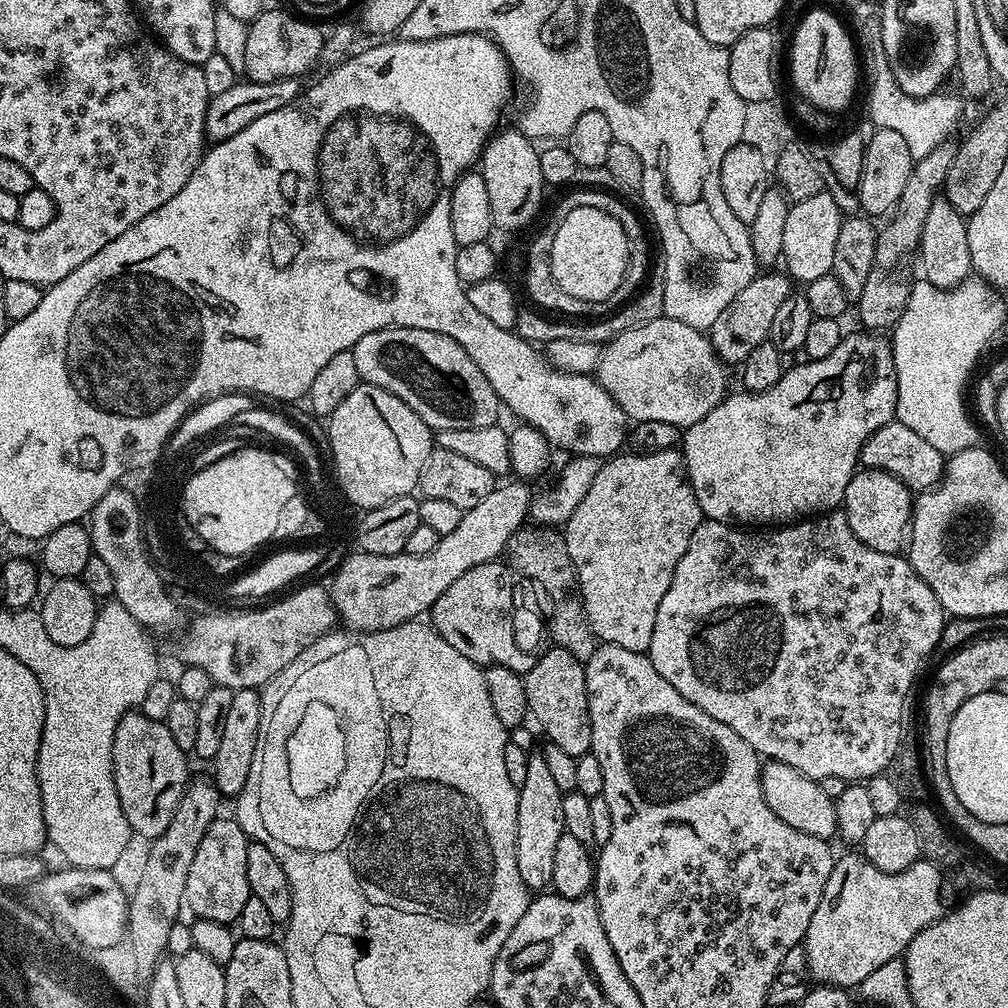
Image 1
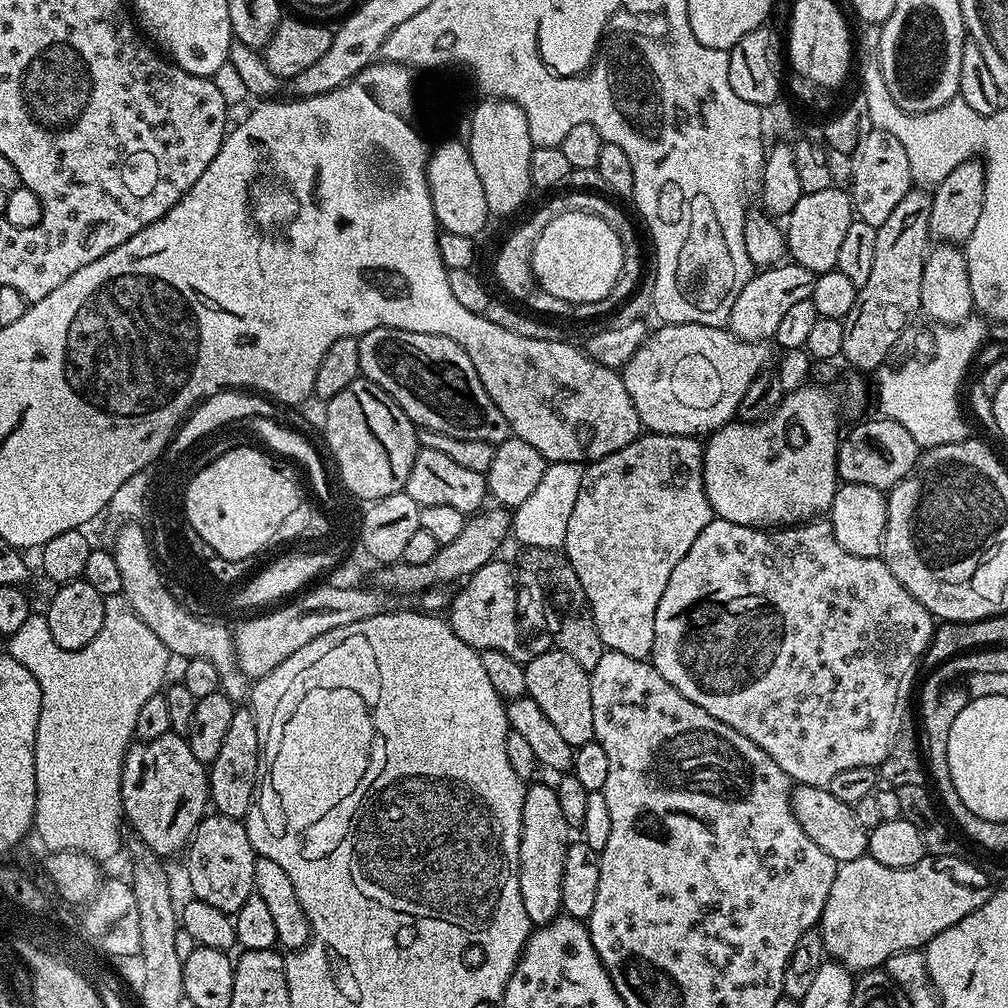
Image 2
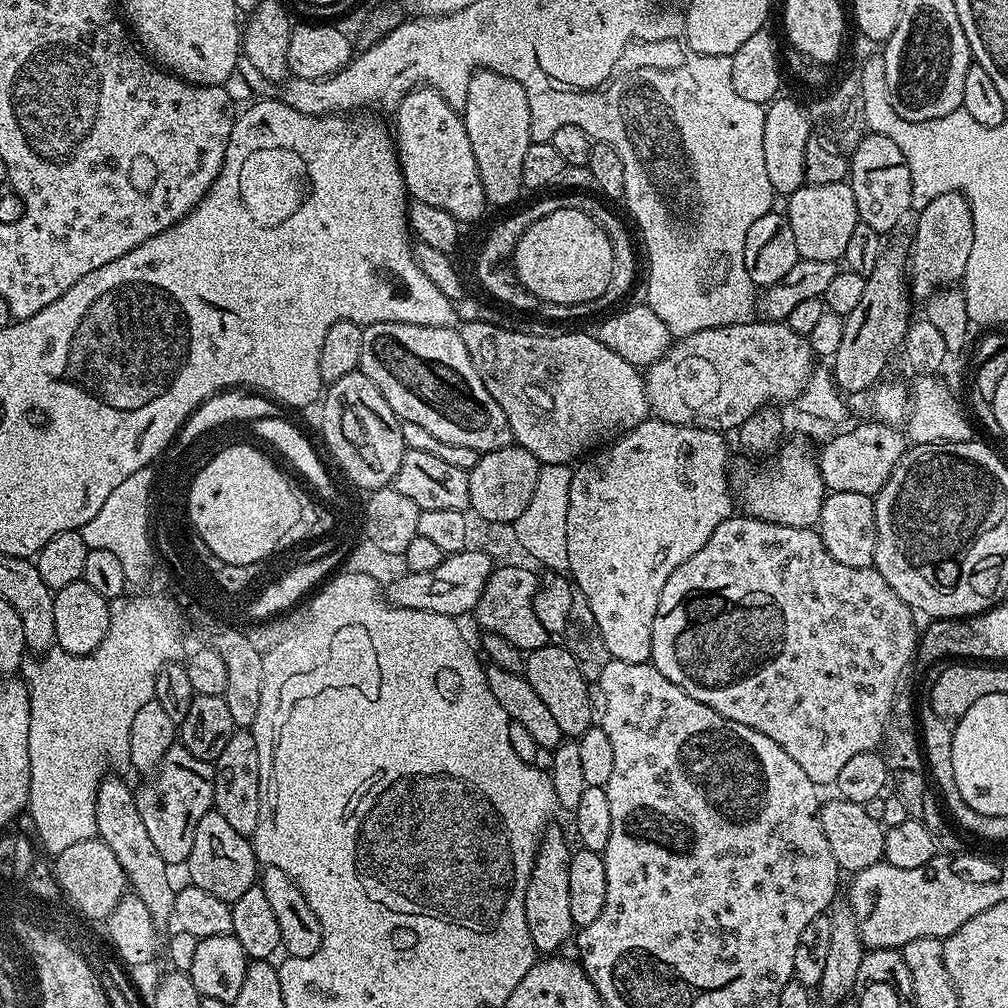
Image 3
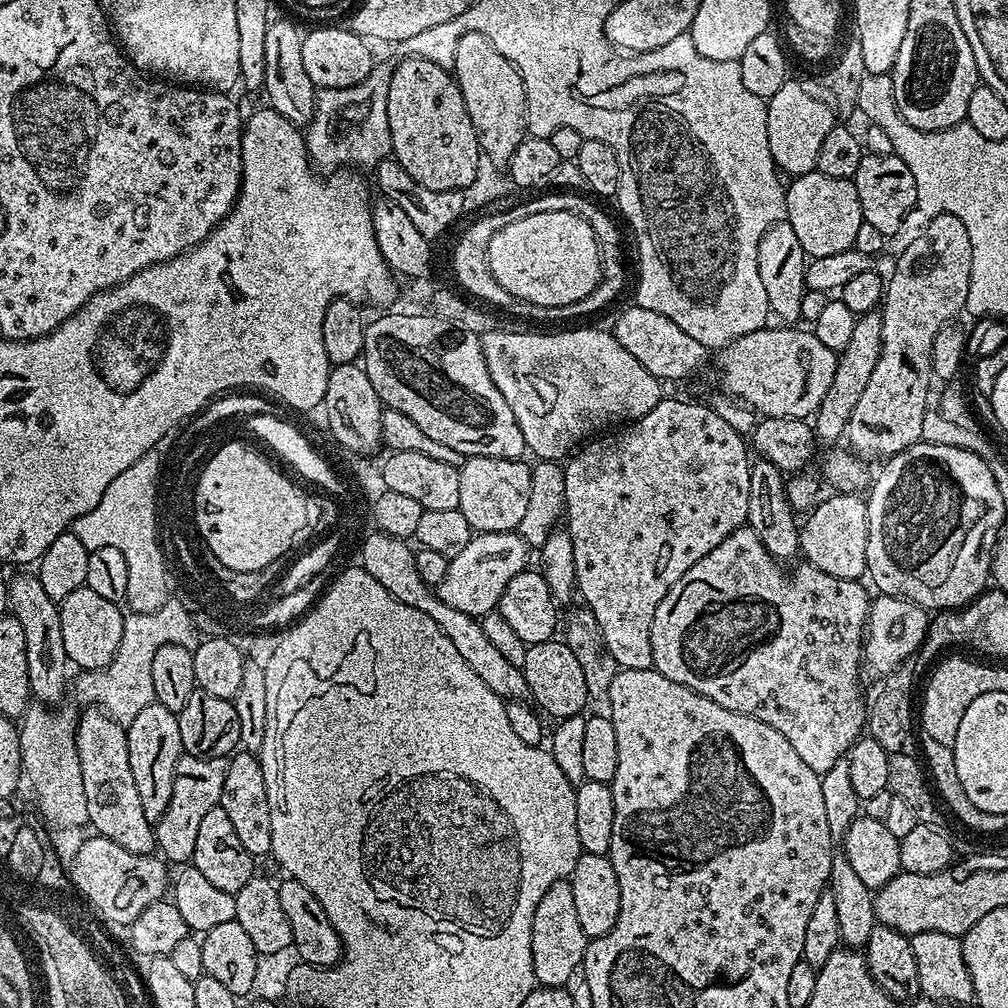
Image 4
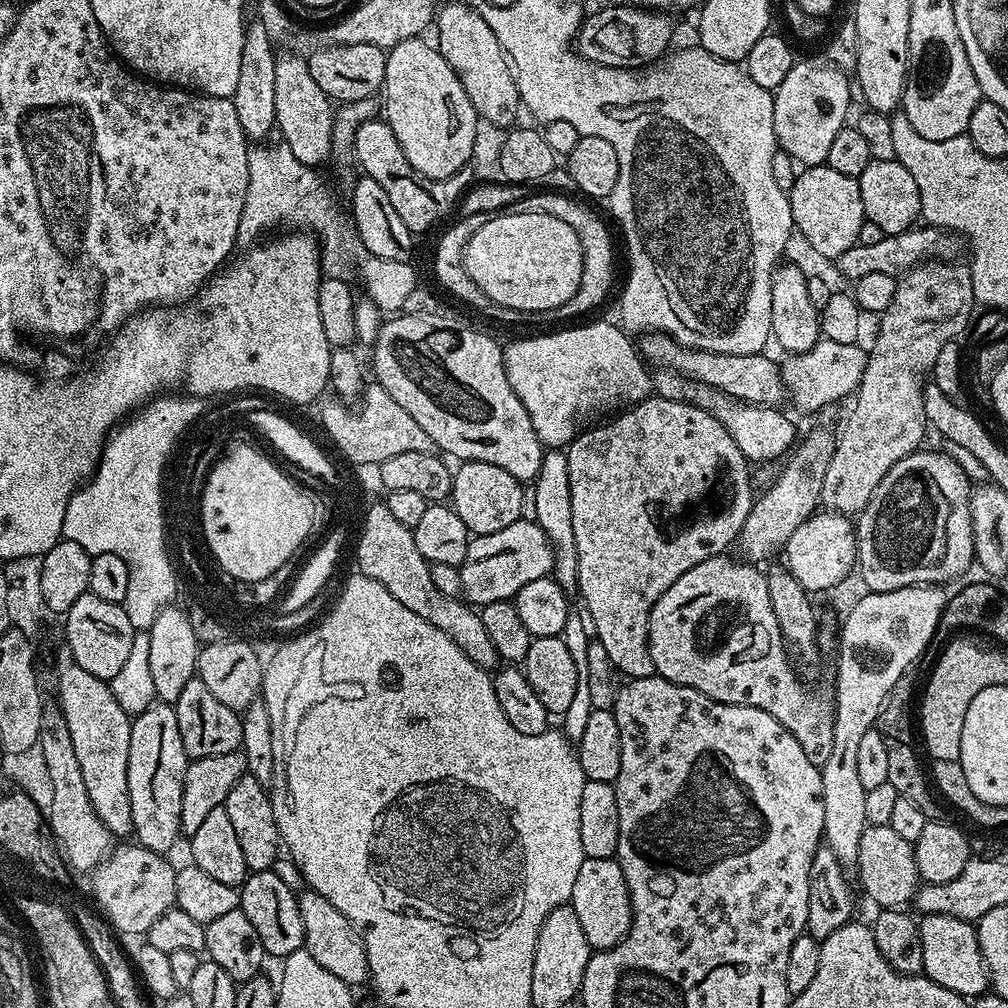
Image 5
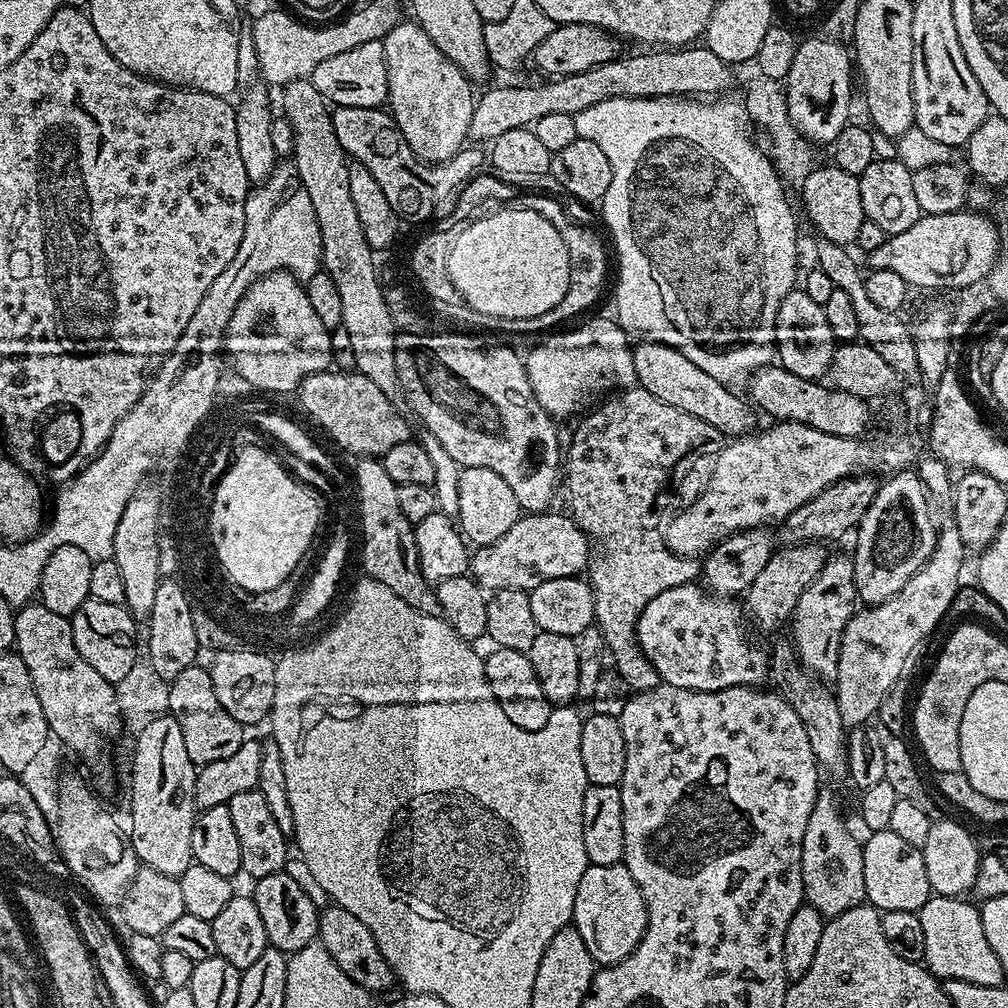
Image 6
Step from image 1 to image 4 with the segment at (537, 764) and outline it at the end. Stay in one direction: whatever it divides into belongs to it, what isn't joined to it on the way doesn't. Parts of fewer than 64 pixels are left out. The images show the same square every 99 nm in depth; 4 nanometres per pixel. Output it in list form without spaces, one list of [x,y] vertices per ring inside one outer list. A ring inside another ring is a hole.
[[[559,880],[542,894],[538,906],[534,906],[532,923],[532,961],[537,985],[546,988],[564,988],[572,975],[584,963],[584,948],[589,937],[584,935],[578,923],[578,913],[574,906],[572,885],[568,880]]]

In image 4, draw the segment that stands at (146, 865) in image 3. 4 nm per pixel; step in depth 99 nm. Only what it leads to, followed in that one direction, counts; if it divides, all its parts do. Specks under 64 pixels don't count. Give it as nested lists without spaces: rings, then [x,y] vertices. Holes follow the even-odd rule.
[[[88,707],[92,708],[86,709],[84,713],[81,711],[76,721],[76,749],[78,750],[78,762],[82,766],[82,790],[86,793],[86,814],[88,815],[88,824],[92,828],[91,831],[97,836],[110,838],[110,842],[115,842],[117,846],[122,846],[122,850],[130,850],[130,854],[153,855],[157,851],[154,824],[153,821],[146,818],[146,810],[142,810],[142,797],[138,795],[138,785],[134,783],[134,774],[130,771],[130,750],[128,749],[128,734],[125,725],[119,724],[99,707]]]

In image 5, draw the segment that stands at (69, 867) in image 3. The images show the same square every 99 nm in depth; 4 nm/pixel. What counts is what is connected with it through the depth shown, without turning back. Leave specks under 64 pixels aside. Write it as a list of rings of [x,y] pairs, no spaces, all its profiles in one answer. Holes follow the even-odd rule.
[[[129,842],[125,848],[113,847],[111,856],[91,873],[92,892],[100,903],[99,911],[117,933],[146,934],[150,926],[154,926],[154,922],[166,914],[166,910],[173,908],[176,902],[177,869],[172,868],[168,859],[167,855]]]

